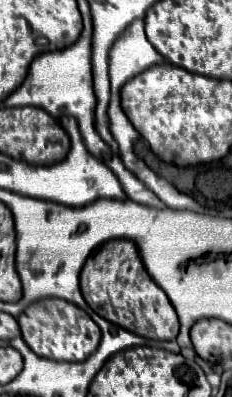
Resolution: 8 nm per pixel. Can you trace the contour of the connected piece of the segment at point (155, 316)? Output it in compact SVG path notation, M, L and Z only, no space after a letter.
M109 240L95 250L81 270L81 292L85 302L105 320L151 340L175 340L179 320L167 294L145 270L139 250L131 240Z

